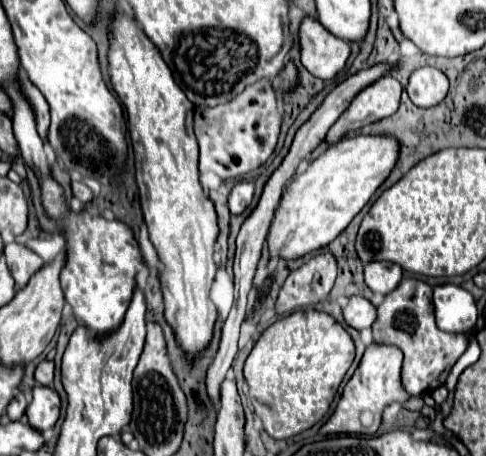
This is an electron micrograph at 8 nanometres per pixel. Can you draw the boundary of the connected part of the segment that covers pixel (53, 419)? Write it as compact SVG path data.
M35 385L33 401L27 409L27 421L39 431L51 429L61 417L61 397L53 387Z

